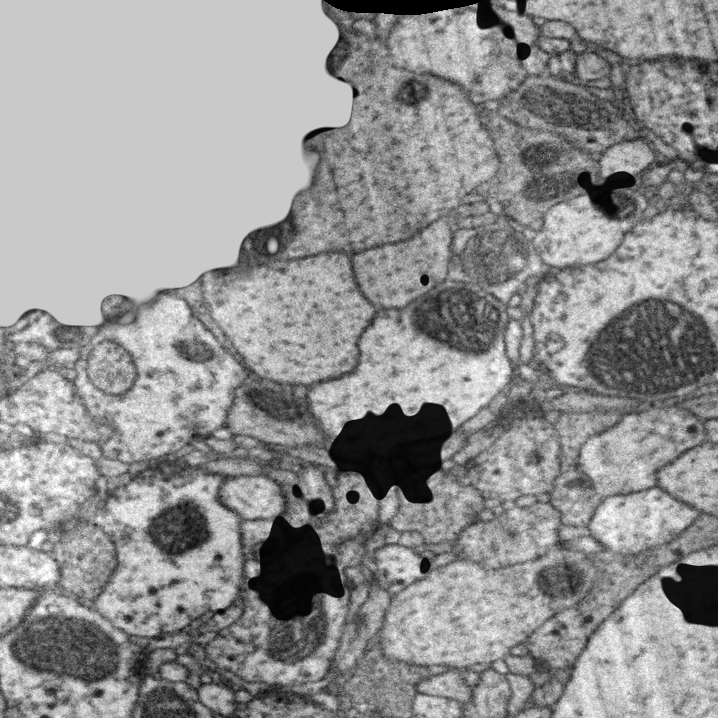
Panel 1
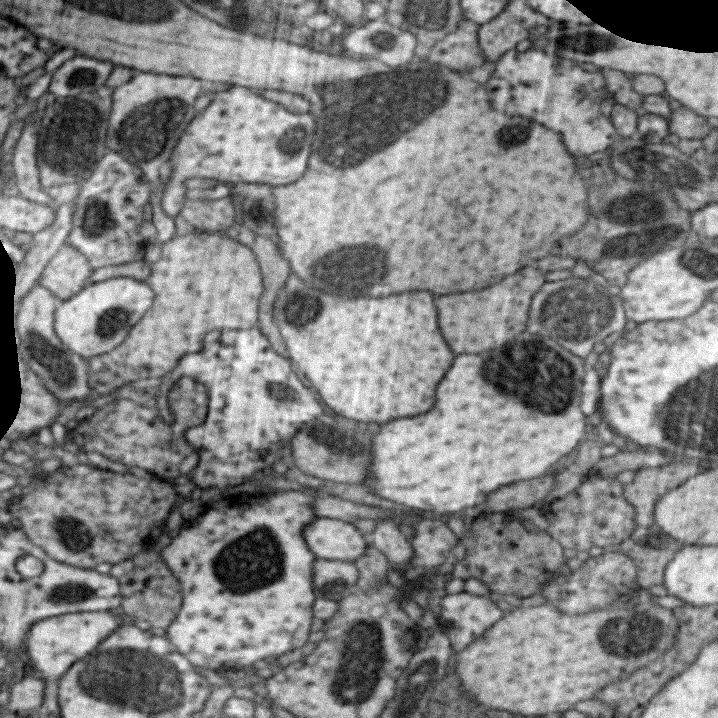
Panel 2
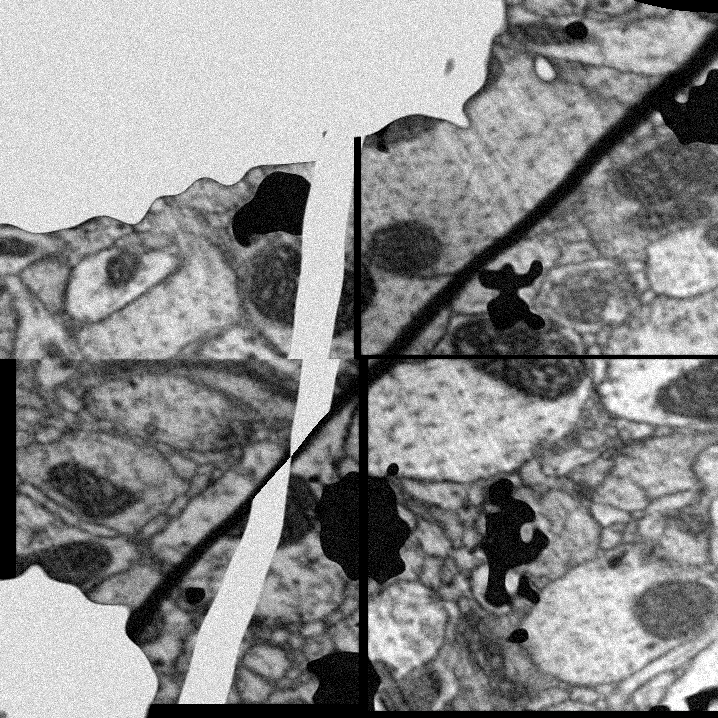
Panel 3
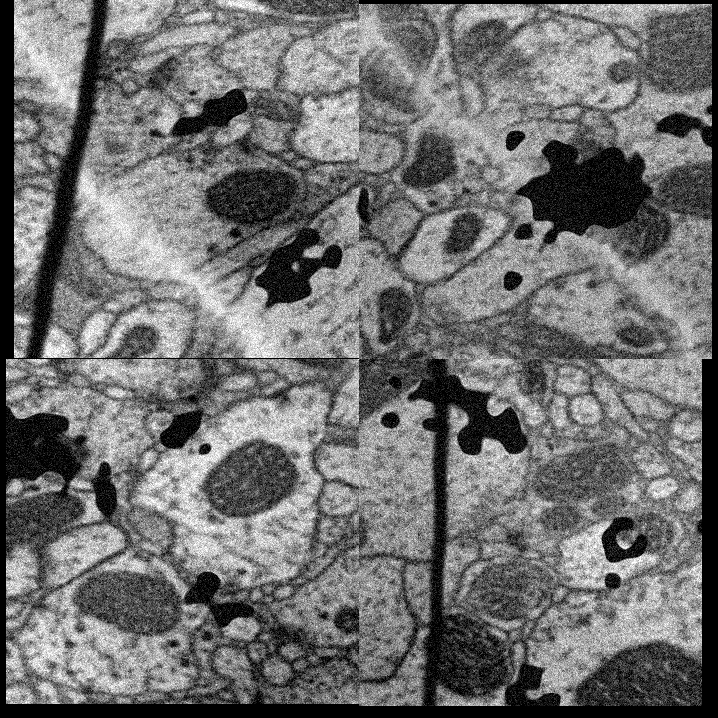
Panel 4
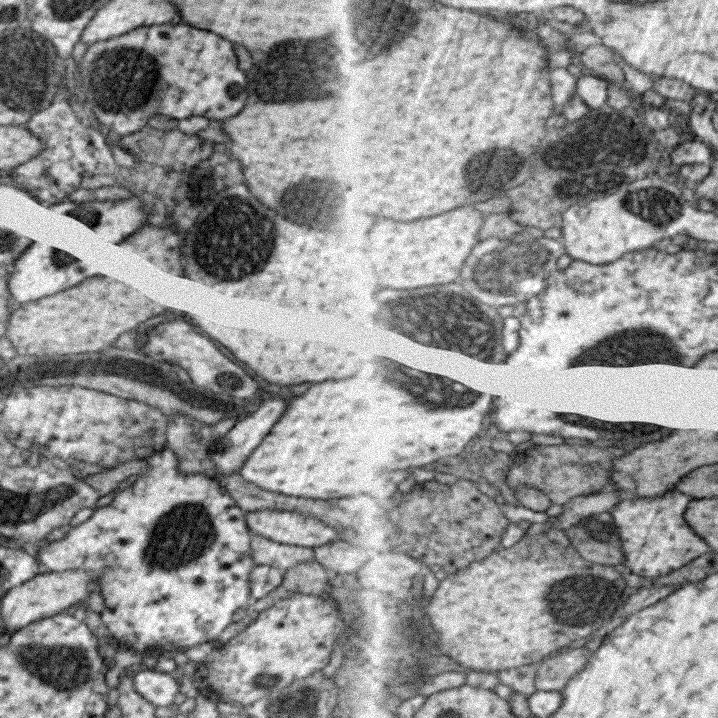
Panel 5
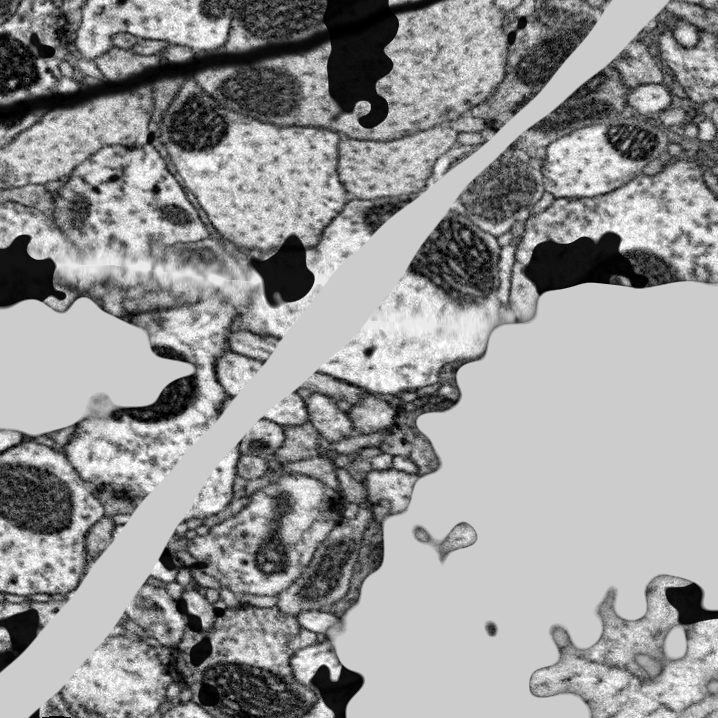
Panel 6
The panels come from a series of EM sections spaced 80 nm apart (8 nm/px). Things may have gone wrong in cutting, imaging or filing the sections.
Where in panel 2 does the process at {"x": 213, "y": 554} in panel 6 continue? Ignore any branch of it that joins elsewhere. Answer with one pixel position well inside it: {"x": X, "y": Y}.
{"x": 347, "y": 681}

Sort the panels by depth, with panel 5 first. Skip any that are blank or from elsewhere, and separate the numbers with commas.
5, 3, 4, 6, 2, 1

